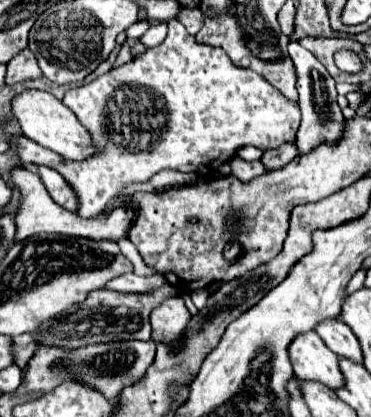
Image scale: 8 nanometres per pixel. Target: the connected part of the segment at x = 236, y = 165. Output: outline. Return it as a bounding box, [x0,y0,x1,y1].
[229,156,265,182]

